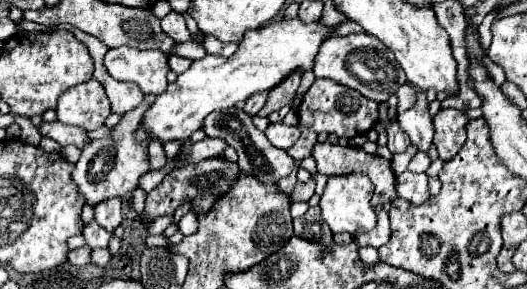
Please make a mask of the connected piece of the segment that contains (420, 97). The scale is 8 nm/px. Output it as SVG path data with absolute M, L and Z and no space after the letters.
M420 87L414 89L416 89L416 103L408 111L398 113L398 123L410 135L412 145L416 145L418 151L426 151L432 145L432 137L434 137L432 117L428 115L426 91Z

